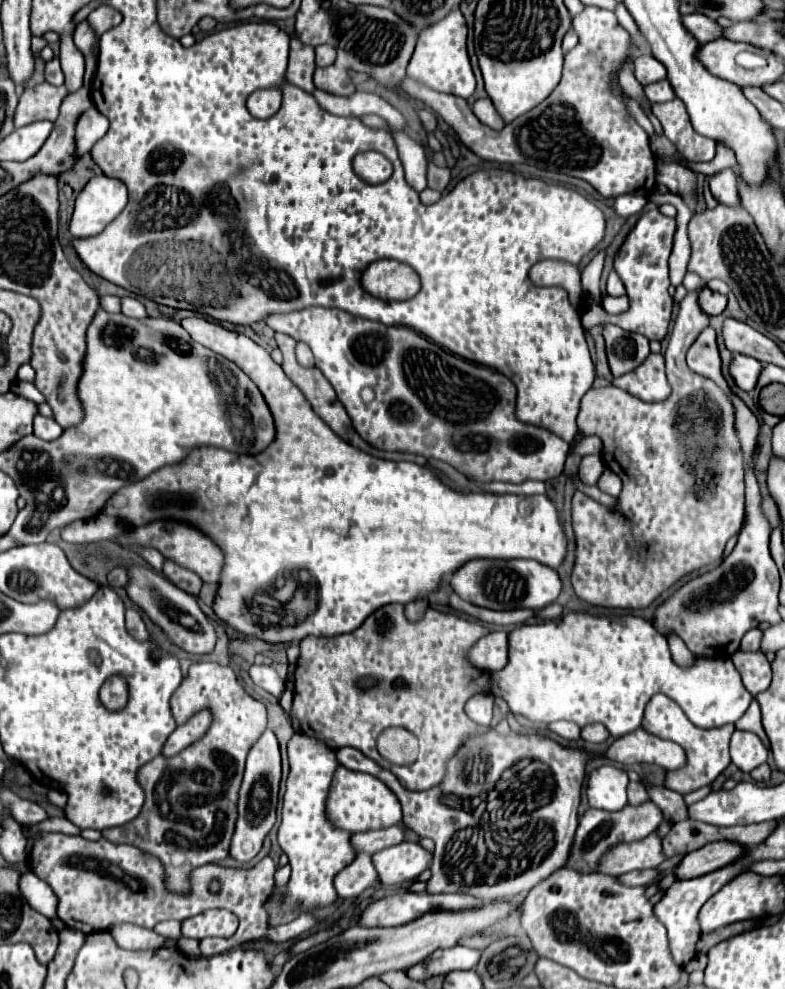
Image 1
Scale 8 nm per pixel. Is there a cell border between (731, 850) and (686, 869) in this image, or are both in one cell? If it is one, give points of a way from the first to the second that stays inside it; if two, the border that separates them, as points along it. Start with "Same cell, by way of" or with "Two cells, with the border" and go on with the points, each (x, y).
Same cell, by way of (705, 867)

